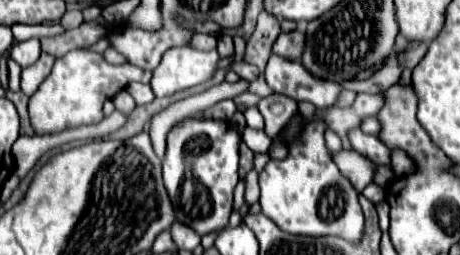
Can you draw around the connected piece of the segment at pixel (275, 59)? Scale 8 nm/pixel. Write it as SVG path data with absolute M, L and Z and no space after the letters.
M271 54L269 58L265 80L273 88L273 92L285 94L297 102L307 100L317 108L333 106L341 92L339 84L313 78L313 74L307 72L301 62L287 60L277 54Z

